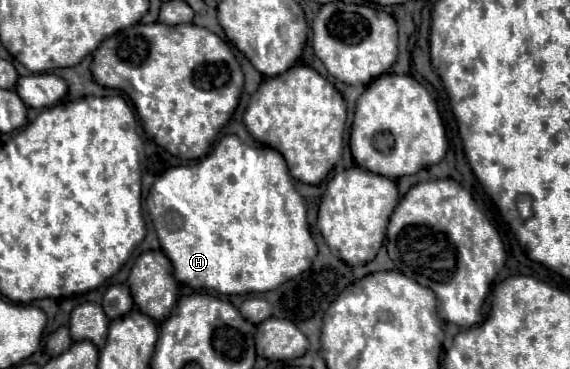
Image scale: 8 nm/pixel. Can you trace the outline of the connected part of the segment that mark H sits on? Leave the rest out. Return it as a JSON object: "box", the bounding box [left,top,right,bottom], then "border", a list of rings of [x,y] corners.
{"box":[147,134,317,294],"border":[[[235,134],[223,136],[217,146],[213,148],[211,154],[207,154],[205,158],[197,160],[195,164],[189,166],[175,166],[169,168],[160,174],[157,182],[151,186],[149,196],[147,196],[147,210],[149,216],[153,220],[153,226],[157,230],[159,242],[163,252],[167,254],[167,258],[171,260],[173,268],[175,268],[175,278],[191,288],[207,288],[207,290],[215,290],[219,294],[257,294],[257,292],[269,292],[279,288],[281,284],[289,282],[291,278],[299,276],[301,272],[305,272],[307,268],[311,268],[313,258],[317,256],[317,246],[311,238],[309,232],[309,224],[307,224],[307,208],[305,208],[305,200],[301,198],[301,194],[295,190],[293,178],[287,170],[287,164],[283,160],[283,156],[269,148],[269,146],[247,146],[243,144]]]}

